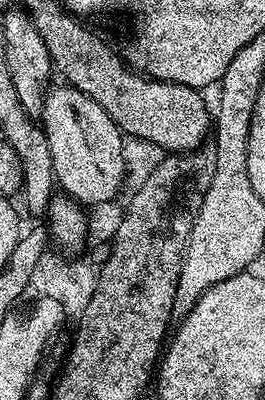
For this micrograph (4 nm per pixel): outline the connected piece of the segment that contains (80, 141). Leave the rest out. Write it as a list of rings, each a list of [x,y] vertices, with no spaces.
[[[69,86],[51,87],[43,98],[40,125],[52,154],[52,170],[57,187],[82,206],[113,201],[127,179],[123,152],[124,133],[108,118],[104,106],[92,102],[88,94]]]

